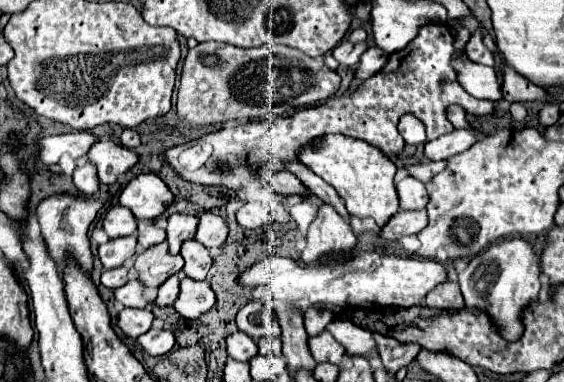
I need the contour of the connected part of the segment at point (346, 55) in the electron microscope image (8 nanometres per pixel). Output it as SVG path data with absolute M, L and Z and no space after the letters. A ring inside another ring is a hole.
M341 41L335 49L333 49L333 57L341 63L341 65L357 65L359 57L363 55L363 51L367 51L367 41L363 43L349 43L349 41Z

